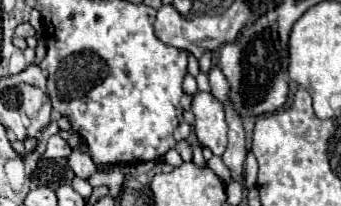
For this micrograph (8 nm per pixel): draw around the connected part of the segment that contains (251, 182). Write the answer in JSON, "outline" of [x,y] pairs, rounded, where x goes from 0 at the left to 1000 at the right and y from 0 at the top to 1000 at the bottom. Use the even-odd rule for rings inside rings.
{"outline":[[[730,738],[724,748],[724,786],[718,786],[718,913],[736,922],[748,903],[748,874],[754,874],[754,777]]]}

